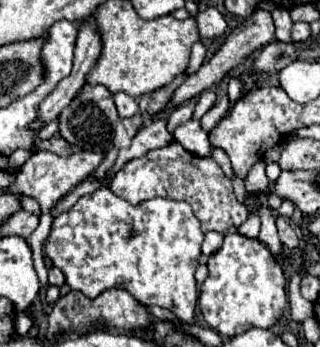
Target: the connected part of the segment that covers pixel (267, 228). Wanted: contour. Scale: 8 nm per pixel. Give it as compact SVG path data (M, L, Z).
M263 207L258 213L260 221L262 221L262 229L260 229L260 235L258 235L258 241L262 245L266 245L270 249L270 253L274 257L278 255L284 255L284 247L282 247L282 241L278 237L278 231L276 231L276 223L274 223L274 215L270 215L270 209L268 207Z

